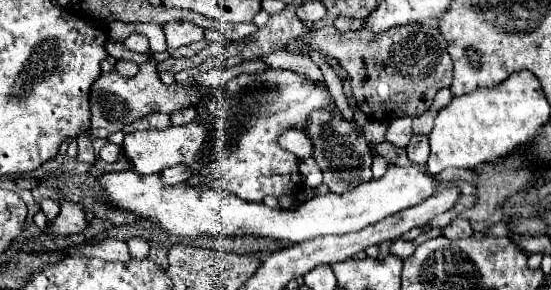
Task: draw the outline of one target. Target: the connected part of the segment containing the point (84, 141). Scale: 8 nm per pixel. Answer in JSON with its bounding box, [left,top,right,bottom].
[76,131,94,163]

